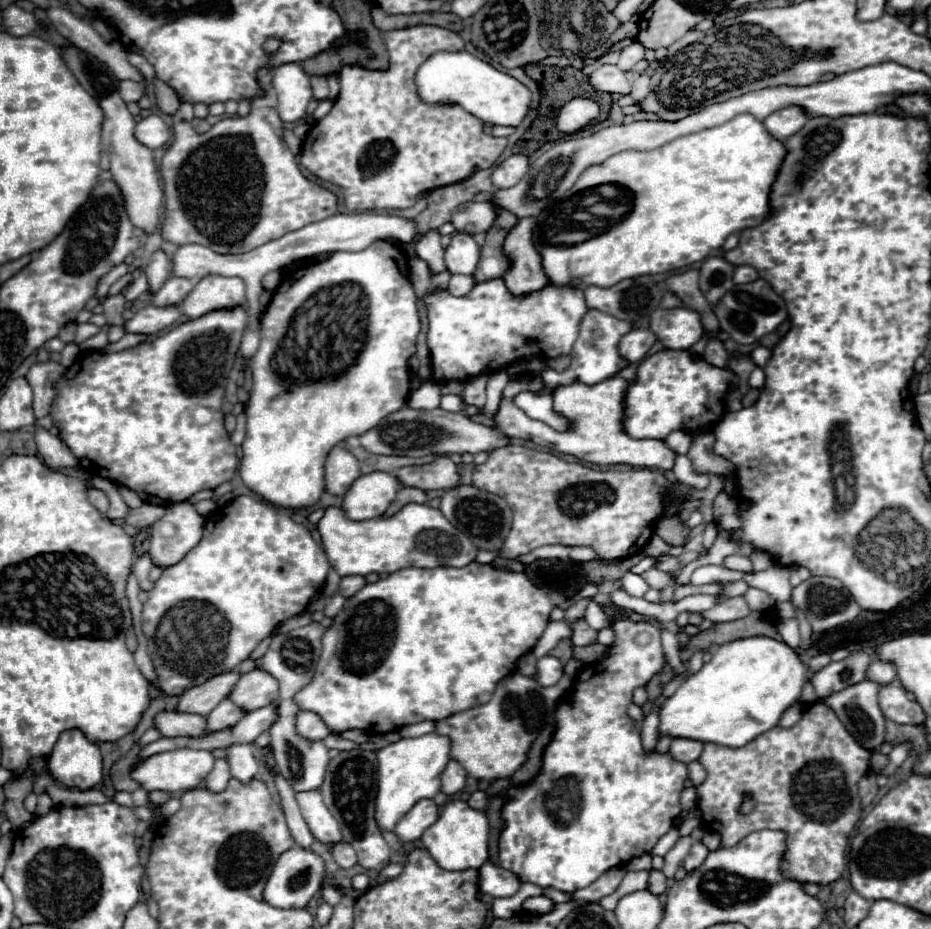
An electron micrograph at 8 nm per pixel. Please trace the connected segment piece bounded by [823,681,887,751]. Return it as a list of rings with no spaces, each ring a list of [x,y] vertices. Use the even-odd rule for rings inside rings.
[[[861,681],[857,685],[851,685],[849,689],[843,689],[841,693],[833,693],[827,699],[823,699],[839,717],[839,721],[845,725],[845,729],[855,737],[855,741],[867,749],[877,751],[885,743],[885,717],[877,705],[877,693],[879,685],[873,681]]]

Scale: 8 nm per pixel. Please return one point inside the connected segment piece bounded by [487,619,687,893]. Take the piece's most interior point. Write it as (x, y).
(600, 801)

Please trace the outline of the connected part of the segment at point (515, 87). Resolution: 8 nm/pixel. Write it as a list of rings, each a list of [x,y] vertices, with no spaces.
[[[439,51],[431,55],[415,73],[417,93],[429,105],[459,105],[489,125],[517,127],[531,103],[529,89],[511,75],[497,71],[469,51]]]

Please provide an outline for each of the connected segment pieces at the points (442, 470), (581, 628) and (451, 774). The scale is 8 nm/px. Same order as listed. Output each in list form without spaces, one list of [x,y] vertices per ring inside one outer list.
[[[439,455],[435,461],[417,467],[397,469],[393,473],[403,487],[417,487],[423,491],[429,489],[451,489],[459,483],[457,465],[447,455]]]
[[[577,621],[577,623],[573,623],[571,629],[573,629],[573,637],[571,637],[571,639],[573,639],[575,645],[585,647],[585,645],[593,645],[593,643],[597,643],[597,633],[599,633],[599,631],[591,629],[585,621]]]
[[[451,759],[447,763],[443,775],[441,775],[441,785],[443,785],[441,791],[445,795],[455,795],[455,793],[459,793],[465,787],[465,779],[467,779],[465,769],[455,759]]]

